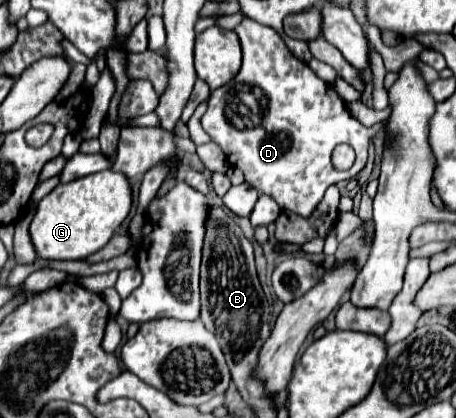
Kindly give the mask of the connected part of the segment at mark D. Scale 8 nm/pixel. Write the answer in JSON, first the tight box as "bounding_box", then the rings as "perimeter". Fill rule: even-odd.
{"bounding_box":[202,17,386,217],"perimeter":[[[244,17],[234,31],[242,43],[242,67],[238,75],[228,81],[228,85],[222,85],[220,89],[212,91],[208,111],[202,117],[202,127],[212,137],[212,141],[222,147],[228,161],[234,167],[242,169],[244,179],[254,185],[258,193],[270,195],[282,211],[294,211],[302,217],[308,217],[322,201],[330,185],[350,181],[364,169],[368,159],[368,145],[378,133],[380,125],[386,127],[386,121],[376,123],[374,127],[364,127],[346,109],[342,97],[334,93],[334,89],[326,81],[318,79],[314,71],[310,75],[310,67],[290,53],[290,49],[274,29],[258,25],[258,21],[250,21],[248,17]],[[338,143],[348,143],[356,151],[356,161],[348,171],[338,171],[330,163],[332,149]]]}

